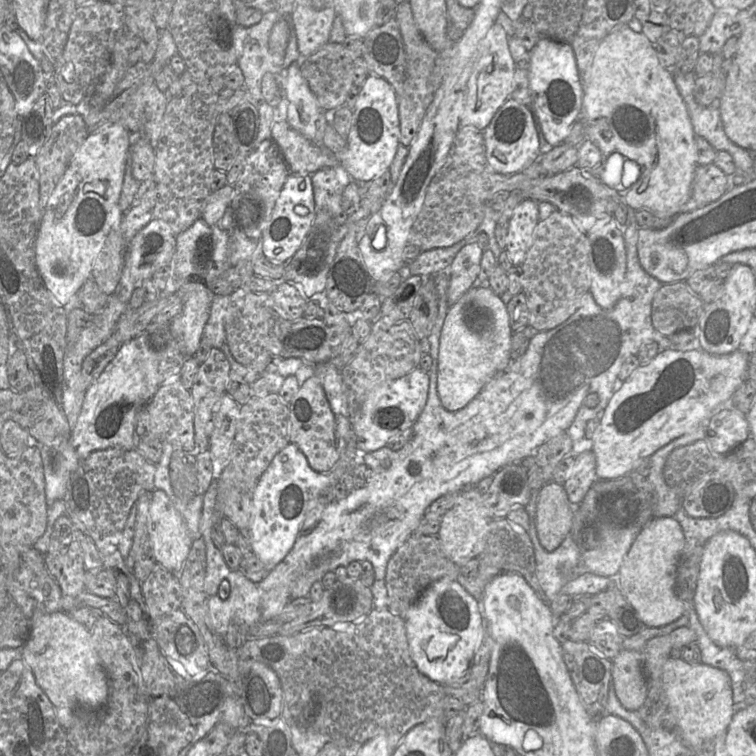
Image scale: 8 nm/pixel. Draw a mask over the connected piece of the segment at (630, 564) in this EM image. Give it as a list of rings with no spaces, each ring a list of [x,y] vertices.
[[[653,517],[639,531],[617,574],[617,585],[647,627],[660,627],[684,614],[675,592],[676,568],[684,534],[674,517]]]

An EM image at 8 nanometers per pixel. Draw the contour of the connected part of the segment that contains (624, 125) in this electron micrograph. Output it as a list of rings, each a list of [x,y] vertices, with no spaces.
[[[628,24],[615,28],[599,44],[591,66],[582,75],[581,83],[583,86],[583,99],[579,119],[584,122],[586,138],[597,145],[604,159],[607,159],[613,153],[618,153],[625,157],[626,160],[638,164],[640,168],[639,178],[628,188],[625,196],[627,205],[634,210],[647,210],[659,217],[674,218],[690,203],[694,172],[698,166],[696,163],[696,135],[693,131],[687,107],[675,85],[673,74],[669,69],[661,65],[653,43],[643,33],[630,28]]]

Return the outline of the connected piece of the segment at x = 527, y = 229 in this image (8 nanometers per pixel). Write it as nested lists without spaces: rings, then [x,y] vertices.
[[[522,200],[508,219],[505,252],[513,266],[520,266],[527,257],[534,229],[539,222],[538,205],[532,200]]]

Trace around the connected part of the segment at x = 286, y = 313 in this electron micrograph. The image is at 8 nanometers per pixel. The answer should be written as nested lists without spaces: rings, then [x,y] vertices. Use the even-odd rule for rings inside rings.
[[[281,281],[270,296],[277,316],[286,320],[298,320],[304,316],[307,298],[293,283]]]

